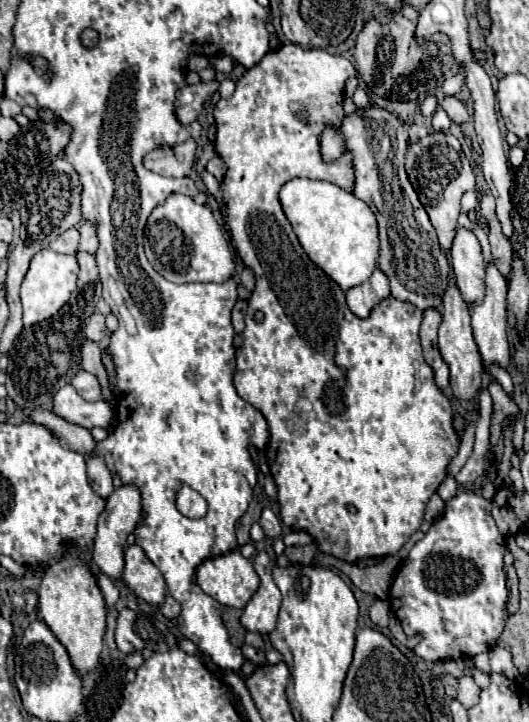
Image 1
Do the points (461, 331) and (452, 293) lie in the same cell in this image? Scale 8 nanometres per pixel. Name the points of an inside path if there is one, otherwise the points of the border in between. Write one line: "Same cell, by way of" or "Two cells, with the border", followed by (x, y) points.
Same cell, by way of (459, 329), (455, 303)

